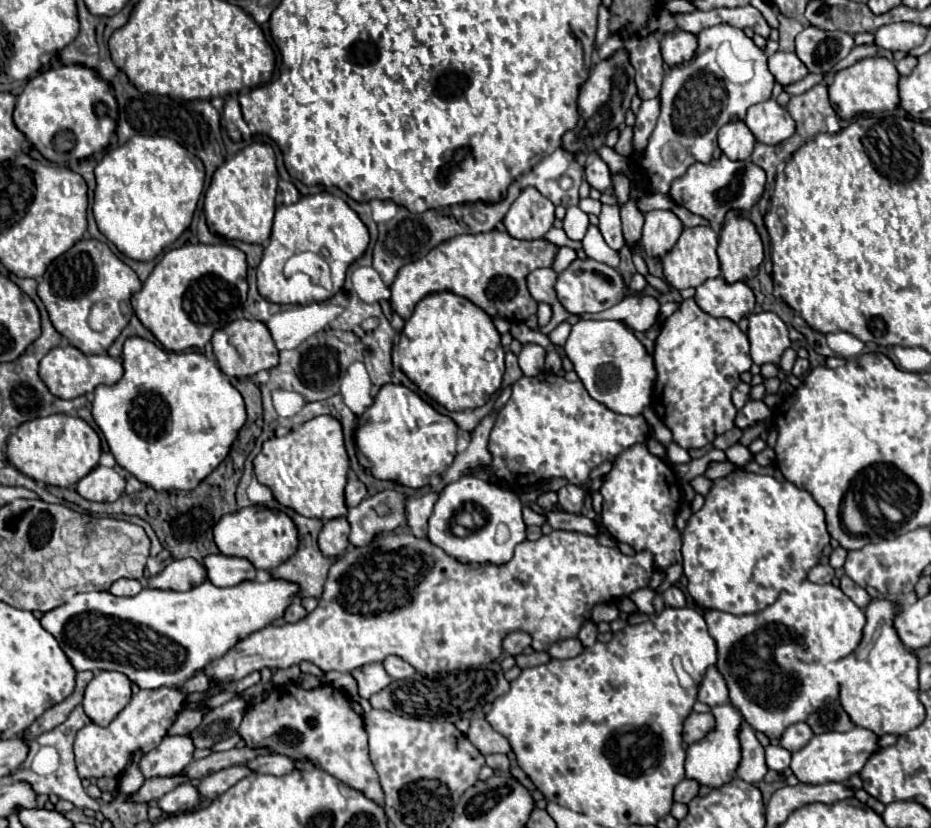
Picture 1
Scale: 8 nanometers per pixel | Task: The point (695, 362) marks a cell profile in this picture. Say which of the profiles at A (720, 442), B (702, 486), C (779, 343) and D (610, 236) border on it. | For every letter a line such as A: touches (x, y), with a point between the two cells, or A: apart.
A: touches (722, 433)
B: apart
C: touches (749, 348)
D: apart

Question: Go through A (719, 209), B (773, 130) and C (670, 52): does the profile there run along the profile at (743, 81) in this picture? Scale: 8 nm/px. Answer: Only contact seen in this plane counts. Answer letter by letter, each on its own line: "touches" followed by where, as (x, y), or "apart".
A: touches (685, 171)
B: touches (754, 104)
C: touches (691, 57)

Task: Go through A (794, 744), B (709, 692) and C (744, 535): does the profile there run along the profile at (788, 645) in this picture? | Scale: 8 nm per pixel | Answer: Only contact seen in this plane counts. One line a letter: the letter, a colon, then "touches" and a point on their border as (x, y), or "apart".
A: touches (790, 725)
B: touches (725, 681)
C: touches (761, 609)

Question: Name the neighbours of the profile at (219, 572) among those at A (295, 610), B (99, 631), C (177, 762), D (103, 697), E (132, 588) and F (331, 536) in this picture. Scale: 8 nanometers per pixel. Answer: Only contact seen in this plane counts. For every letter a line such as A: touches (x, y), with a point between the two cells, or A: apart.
A: apart
B: touches (231, 585)
C: apart
D: apart
E: apart
F: apart

